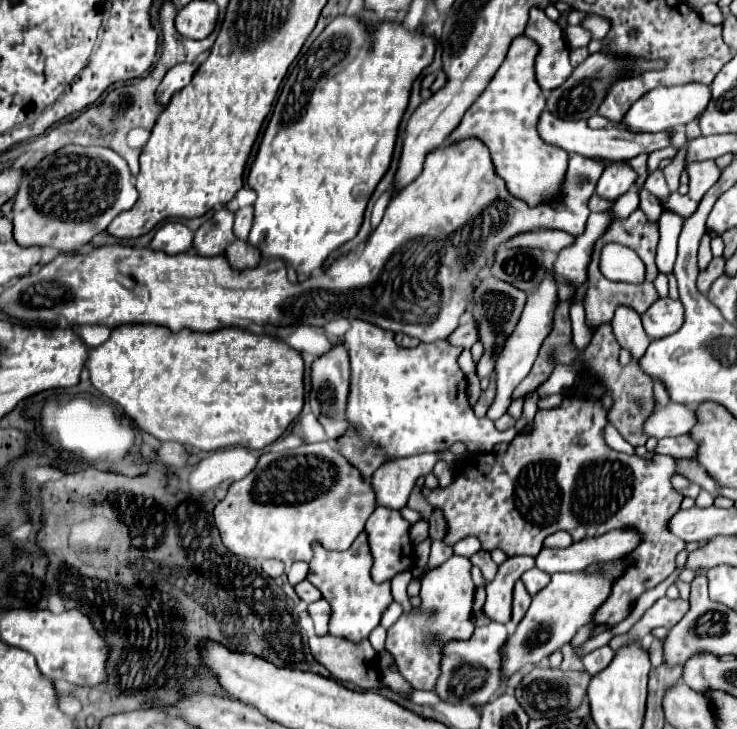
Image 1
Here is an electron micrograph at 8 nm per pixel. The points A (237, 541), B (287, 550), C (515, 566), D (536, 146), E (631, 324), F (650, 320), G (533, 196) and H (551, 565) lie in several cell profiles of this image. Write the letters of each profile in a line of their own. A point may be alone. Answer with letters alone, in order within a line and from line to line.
A B
C
D G
E
F
H

